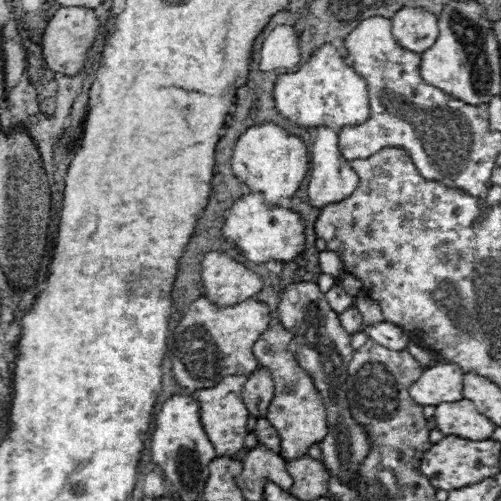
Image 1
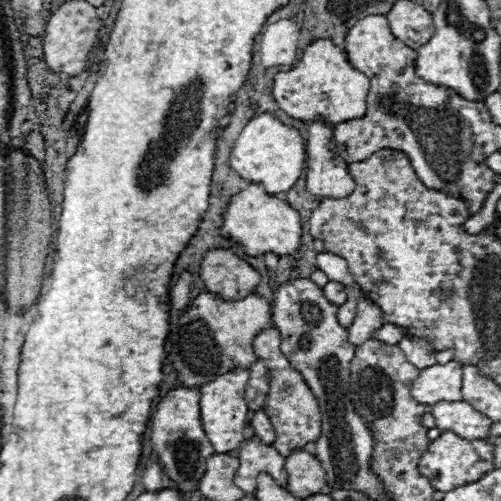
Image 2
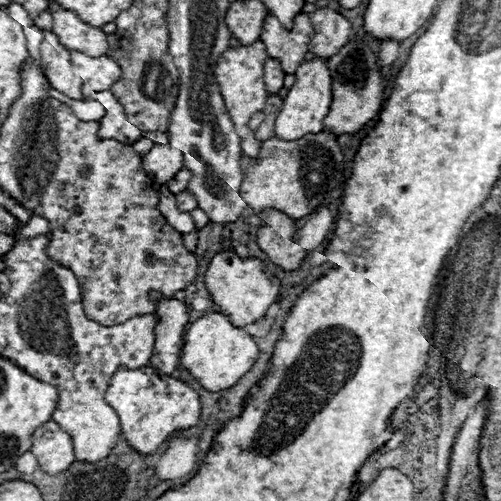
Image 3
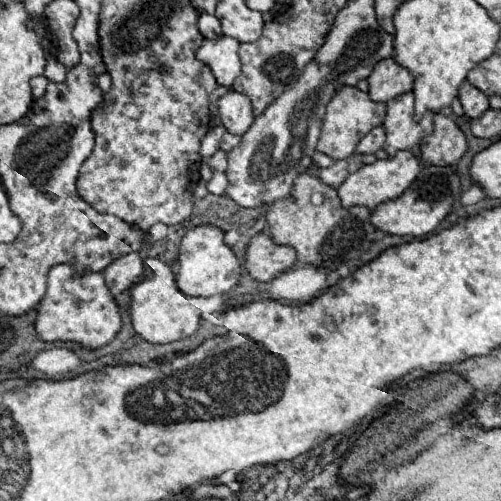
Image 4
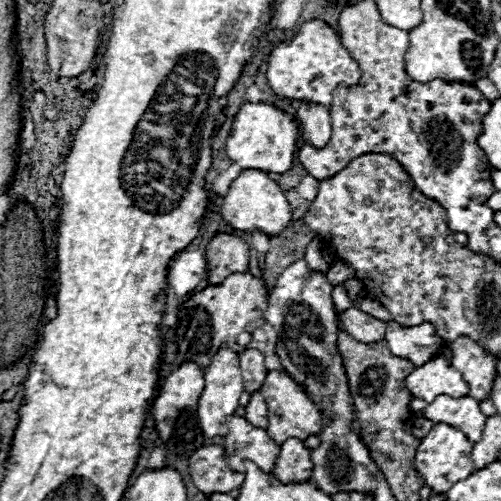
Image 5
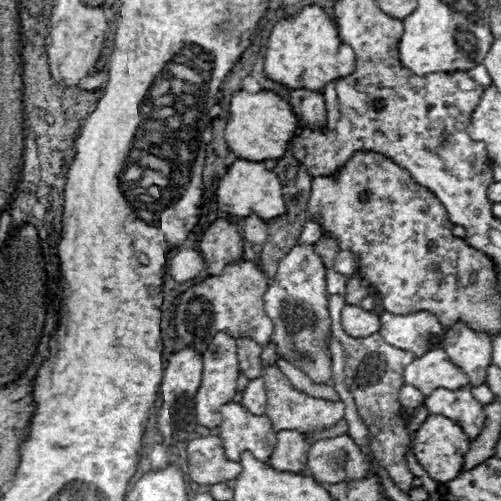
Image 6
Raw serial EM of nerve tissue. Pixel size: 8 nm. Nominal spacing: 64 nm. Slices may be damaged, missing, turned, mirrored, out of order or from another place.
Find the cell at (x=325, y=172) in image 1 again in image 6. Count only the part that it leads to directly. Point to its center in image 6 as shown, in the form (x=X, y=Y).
(x=310, y=106)

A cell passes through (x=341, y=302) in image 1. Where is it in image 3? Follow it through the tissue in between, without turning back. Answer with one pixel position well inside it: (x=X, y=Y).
(x=184, y=200)

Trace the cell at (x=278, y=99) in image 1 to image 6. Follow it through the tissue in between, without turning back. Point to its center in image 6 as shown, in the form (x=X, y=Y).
(x=304, y=51)

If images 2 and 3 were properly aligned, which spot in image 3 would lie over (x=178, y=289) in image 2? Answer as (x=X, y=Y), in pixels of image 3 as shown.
(x=323, y=224)

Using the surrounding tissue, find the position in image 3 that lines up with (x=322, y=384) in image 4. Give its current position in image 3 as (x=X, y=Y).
(x=390, y=313)

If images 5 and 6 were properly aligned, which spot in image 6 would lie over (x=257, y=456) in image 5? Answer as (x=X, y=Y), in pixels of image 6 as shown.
(x=255, y=449)

